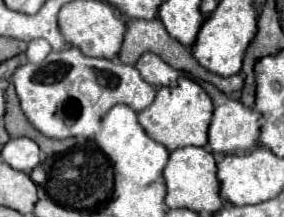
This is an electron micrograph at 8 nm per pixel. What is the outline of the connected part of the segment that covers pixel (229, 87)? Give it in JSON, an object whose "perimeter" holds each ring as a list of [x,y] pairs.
{"perimeter":[[[153,18],[153,20],[129,20],[129,22],[127,22],[127,32],[125,32],[125,40],[123,40],[121,52],[119,52],[119,60],[121,60],[121,62],[135,64],[135,62],[141,58],[141,54],[145,54],[145,52],[157,54],[163,62],[167,62],[171,68],[175,68],[175,70],[179,70],[179,72],[187,72],[187,74],[191,74],[191,76],[197,78],[197,80],[203,80],[203,82],[209,82],[209,84],[217,86],[217,88],[219,88],[223,94],[227,94],[227,96],[231,96],[231,94],[235,94],[235,92],[241,92],[241,88],[243,88],[243,74],[235,74],[235,76],[223,78],[223,76],[211,74],[211,72],[205,70],[201,64],[197,64],[197,60],[193,58],[191,50],[189,50],[187,46],[179,44],[175,38],[171,38],[159,18]]]}

